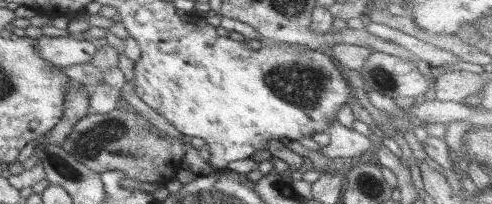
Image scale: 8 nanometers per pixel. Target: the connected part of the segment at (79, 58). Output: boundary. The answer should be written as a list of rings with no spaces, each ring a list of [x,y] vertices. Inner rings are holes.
[[[44,35],[35,39],[35,46],[40,59],[58,68],[86,63],[98,48],[97,43],[90,43],[72,36],[50,37]]]

